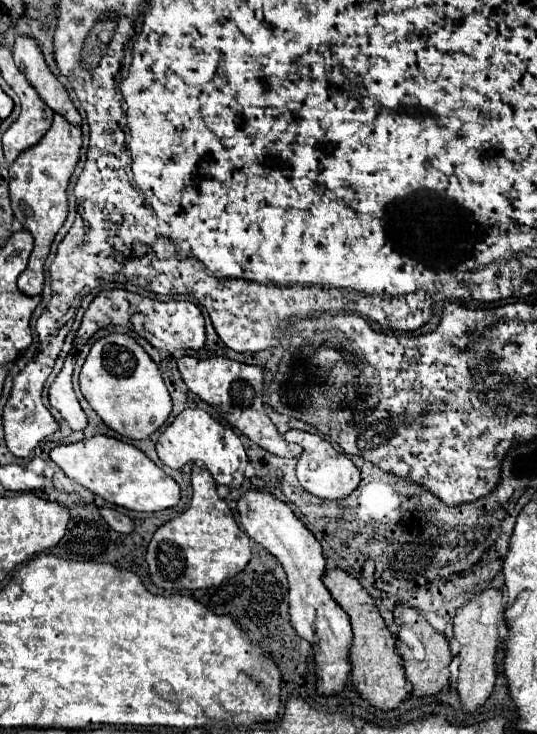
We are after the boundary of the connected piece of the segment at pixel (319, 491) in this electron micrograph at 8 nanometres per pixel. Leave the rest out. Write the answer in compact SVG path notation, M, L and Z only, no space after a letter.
M287 431L285 433L285 441L289 443L297 443L303 447L303 453L297 461L297 479L301 483L301 487L319 497L319 499L327 499L327 501L339 501L349 497L357 485L359 485L359 469L353 465L351 459L347 459L343 453L335 451L333 445L321 437L321 435L313 435L313 433L305 433L305 431Z

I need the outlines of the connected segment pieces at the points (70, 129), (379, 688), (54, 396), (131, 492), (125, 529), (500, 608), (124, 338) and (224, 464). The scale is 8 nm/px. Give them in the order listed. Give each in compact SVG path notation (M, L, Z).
M55 115L53 125L45 133L45 137L31 149L23 151L17 157L17 161L9 167L9 197L13 215L35 239L35 249L29 257L27 271L23 271L17 279L19 291L29 297L39 295L43 289L43 265L57 231L63 227L67 219L67 185L79 157L81 157L81 129L67 123L61 115Z
M327 569L325 587L329 589L329 593L337 601L337 605L351 617L353 635L355 635L353 645L351 645L353 687L369 705L373 705L381 711L399 707L409 695L405 669L403 669L403 661L395 653L395 637L391 635L383 617L379 615L379 609L375 607L373 597L359 585L357 579L353 579L351 575L347 575L341 569Z
M55 377L53 385L49 387L49 403L53 409L57 409L63 419L69 423L73 431L81 431L87 427L87 417L79 405L79 399L73 391L71 377Z
M95 435L79 443L59 445L51 451L49 457L63 469L69 479L77 481L91 493L103 497L105 501L117 507L141 513L155 513L175 507L179 503L179 485L163 469L159 469L143 451L119 439Z
M101 509L101 515L109 523L111 529L115 529L119 533L125 533L125 535L133 533L133 521L127 515L123 515L123 513L115 511L115 509Z
M487 589L475 595L469 603L465 603L457 615L453 617L453 637L459 643L459 679L457 679L457 695L461 699L463 711L473 713L479 709L493 691L495 685L495 655L499 645L499 625L505 625L505 597L499 589Z
M111 333L93 343L83 363L79 383L83 397L103 423L129 439L147 439L171 413L171 397L157 365L135 339L123 333Z
M185 409L183 413L179 413L173 423L159 435L157 455L171 469L181 469L187 463L201 461L205 469L211 471L215 483L227 485L229 489L239 489L245 479L247 455L243 443L229 427L223 427L203 409Z

